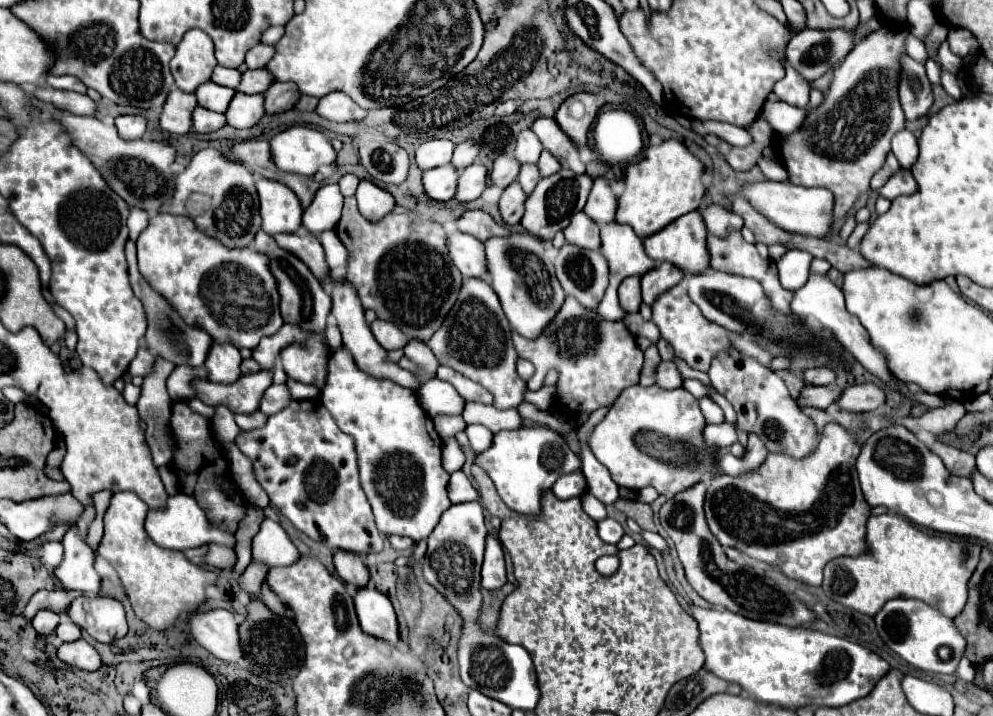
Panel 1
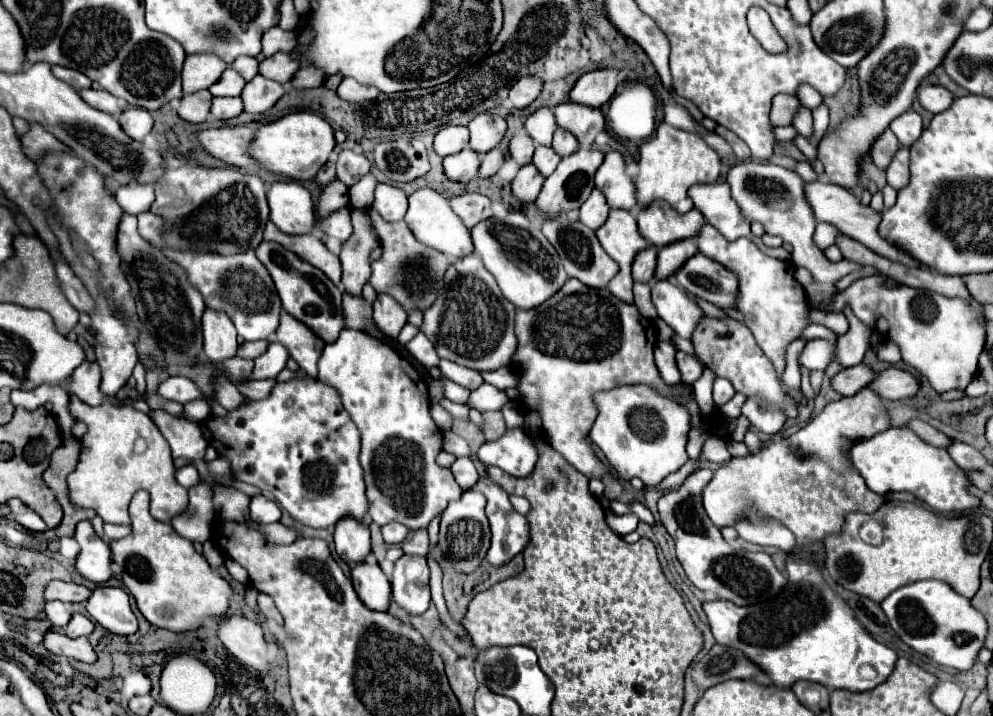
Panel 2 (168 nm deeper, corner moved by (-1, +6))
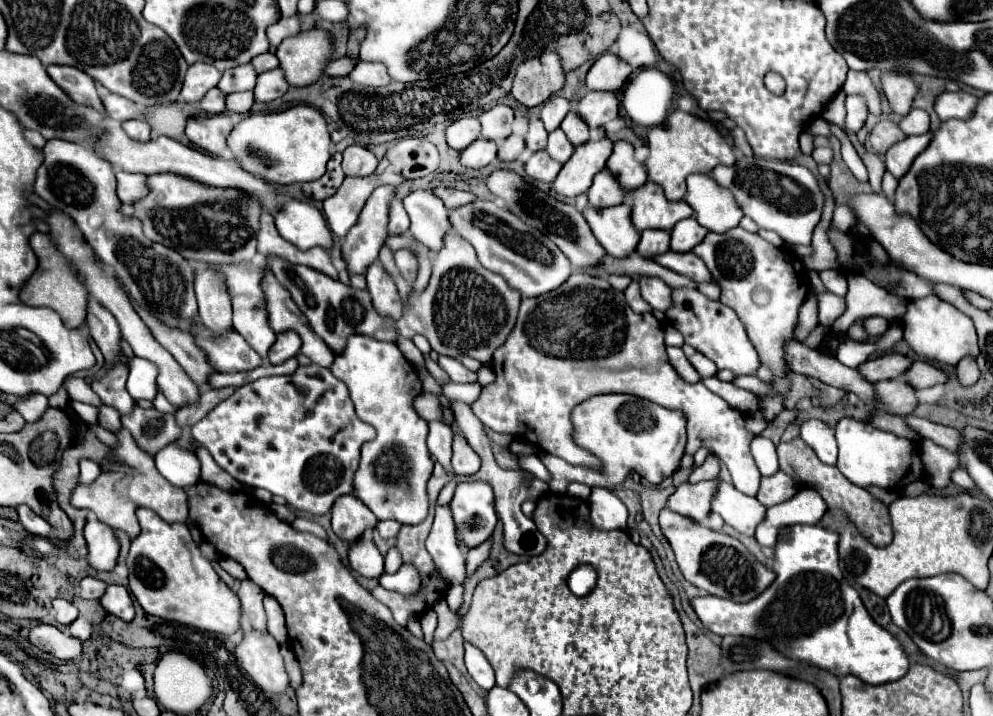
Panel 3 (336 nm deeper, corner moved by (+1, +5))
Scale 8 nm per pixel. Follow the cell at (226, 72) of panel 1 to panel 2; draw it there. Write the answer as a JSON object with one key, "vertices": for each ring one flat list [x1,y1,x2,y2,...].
{"vertices":[[243,56,233,62,233,68,249,82,251,78,255,78,259,74,259,60,251,58,251,56]]}

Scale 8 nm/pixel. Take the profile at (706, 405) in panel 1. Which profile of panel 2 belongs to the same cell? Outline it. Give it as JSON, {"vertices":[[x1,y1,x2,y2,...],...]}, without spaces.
{"vertices":[[735,394,725,406,719,406,719,412,723,412,729,420,735,420,735,418,739,418,739,414,741,414,741,406,743,406,745,400,747,400,745,394]]}

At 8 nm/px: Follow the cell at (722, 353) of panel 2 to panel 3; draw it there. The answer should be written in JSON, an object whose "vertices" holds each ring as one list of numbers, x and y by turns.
{"vertices":[[673,289,673,305,667,311,667,319,685,337,685,343,711,359,717,369,729,369,735,377,757,373,757,365,761,363,757,359,755,347,747,337,745,325,723,303,707,299,697,289]]}

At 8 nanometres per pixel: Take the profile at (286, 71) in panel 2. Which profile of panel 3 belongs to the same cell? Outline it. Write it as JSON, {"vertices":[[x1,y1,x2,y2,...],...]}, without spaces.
{"vertices":[[311,29,285,39,275,55,279,59,279,69,291,87,303,87,321,77,327,57,331,53,329,35,321,29]]}

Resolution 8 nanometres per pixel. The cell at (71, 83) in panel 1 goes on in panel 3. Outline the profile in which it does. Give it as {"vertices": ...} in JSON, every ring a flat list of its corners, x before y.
{"vertices":[[49,65,47,73,77,103,89,103,93,109,103,111,101,99,99,99,97,89,95,89,95,83,87,73,83,73,75,67,67,67,67,65]]}

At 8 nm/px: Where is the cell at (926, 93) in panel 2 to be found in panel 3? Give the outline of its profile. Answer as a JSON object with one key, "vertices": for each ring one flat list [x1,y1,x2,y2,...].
{"vertices":[[943,91,935,97,935,113,939,115,939,119,967,119,973,113,973,107,977,103,975,95,969,95,965,91]]}

